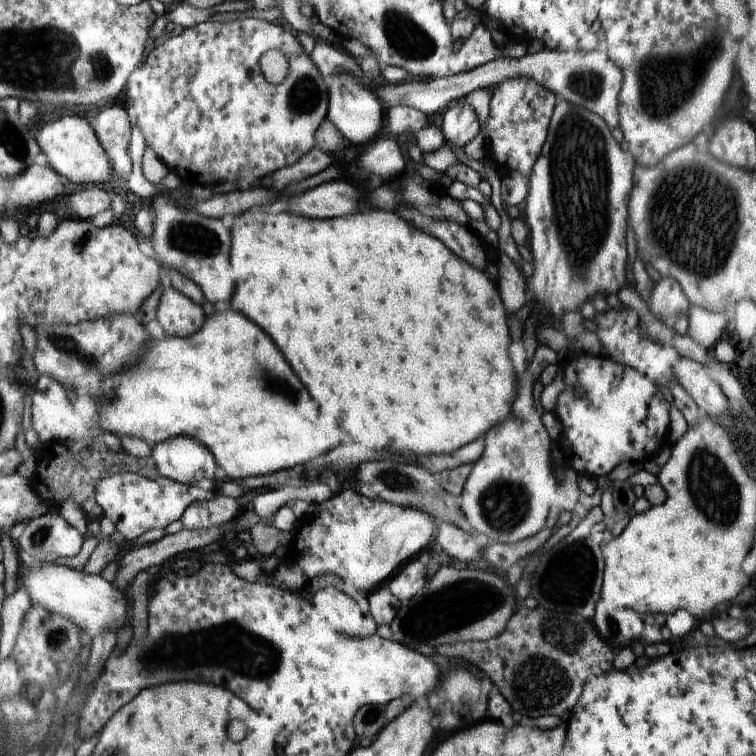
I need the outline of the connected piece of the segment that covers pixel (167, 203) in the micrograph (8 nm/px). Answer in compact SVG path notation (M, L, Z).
M160 194L153 198L154 206L154 250L155 258L162 268L162 283L148 297L136 313L136 318L146 326L156 319L156 308L158 306L164 284L170 284L167 280L166 268L174 268L176 272L184 274L185 278L190 278L203 293L205 299L212 305L217 302L232 300L234 292L234 274L230 270L230 260L228 260L228 250L230 250L230 234L228 228L220 220L204 218L197 212L182 212L168 198L166 194Z

